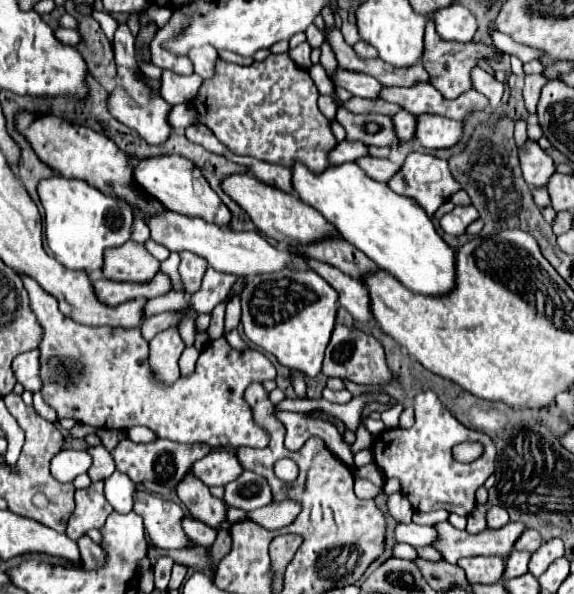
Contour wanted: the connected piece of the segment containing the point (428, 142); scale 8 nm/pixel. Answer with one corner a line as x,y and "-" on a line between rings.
421,114
421,126
417,126
417,138
425,148
439,150
451,148
463,138
463,124
447,118
437,118
433,114

